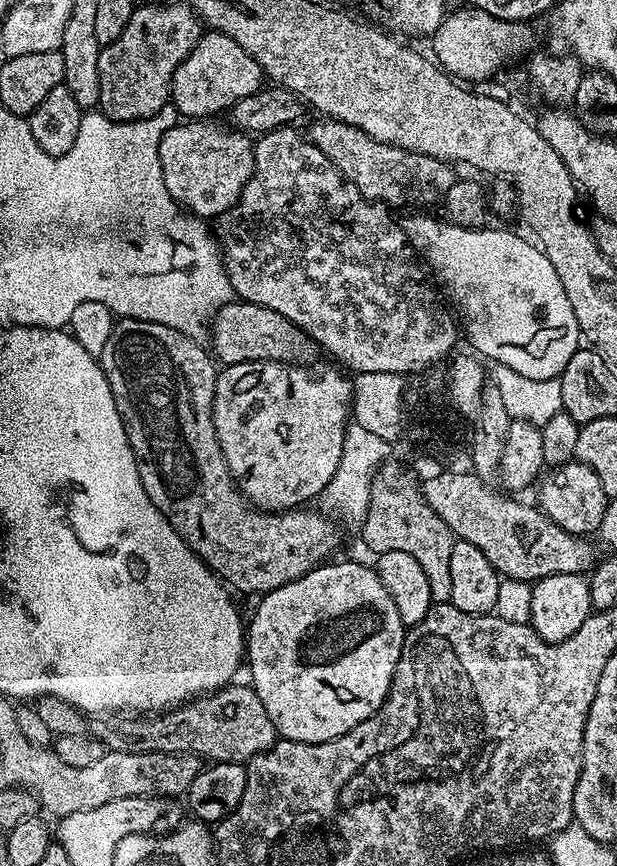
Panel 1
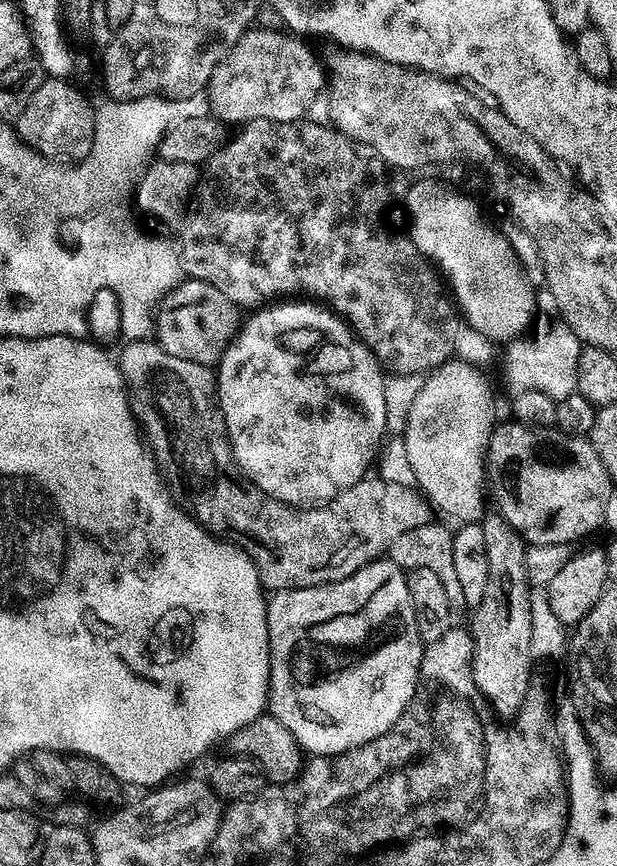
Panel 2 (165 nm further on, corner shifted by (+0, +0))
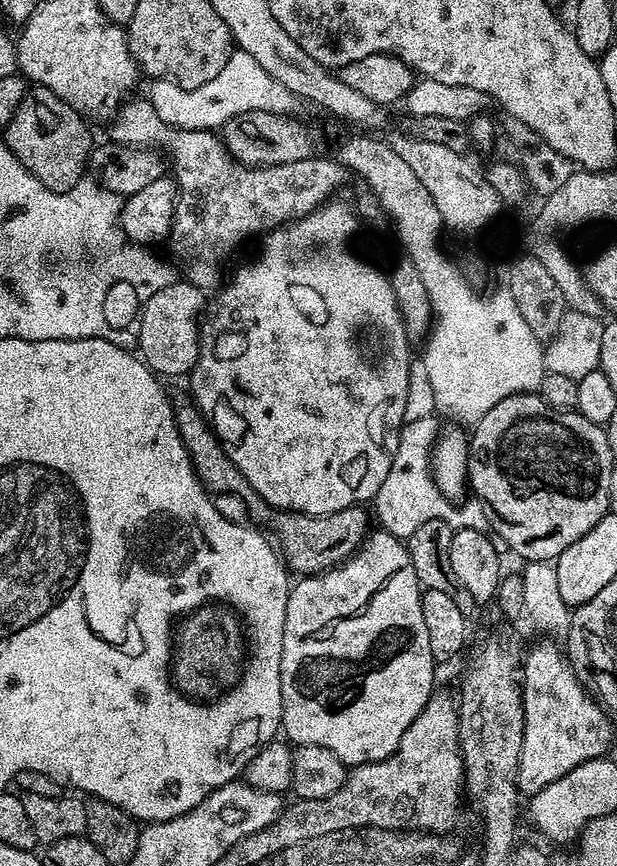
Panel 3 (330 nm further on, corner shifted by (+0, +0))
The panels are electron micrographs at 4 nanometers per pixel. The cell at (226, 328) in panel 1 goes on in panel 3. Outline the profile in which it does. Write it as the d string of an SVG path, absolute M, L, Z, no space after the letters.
M168 282L152 297L143 301L138 329L140 328L139 355L157 377L187 377L202 354L200 324L196 319L204 308L205 293L187 282Z

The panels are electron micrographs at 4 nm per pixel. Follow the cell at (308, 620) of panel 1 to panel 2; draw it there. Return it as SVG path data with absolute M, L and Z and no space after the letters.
M387 558L371 560L354 574L333 584L319 584L313 588L291 588L285 592L275 593L267 601L267 605L266 626L268 627L268 658L270 660L267 711L274 719L286 726L287 730L290 730L290 734L305 753L312 756L336 756L339 752L349 752L352 748L362 746L386 734L386 730L390 730L394 722L398 722L398 718L404 713L406 706L416 693L416 683L425 646L425 641L421 640L418 634L418 622L410 598L405 569L399 568L394 561Z

